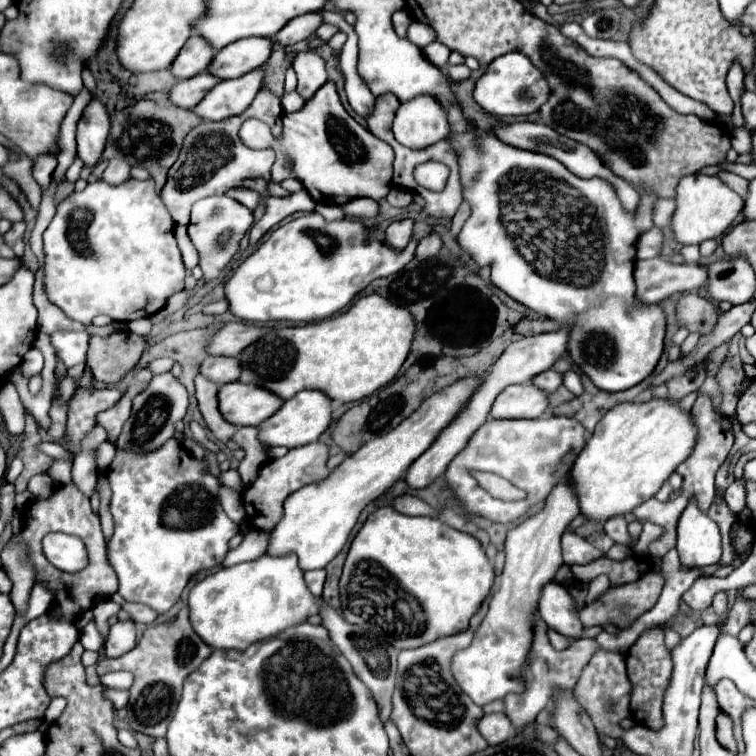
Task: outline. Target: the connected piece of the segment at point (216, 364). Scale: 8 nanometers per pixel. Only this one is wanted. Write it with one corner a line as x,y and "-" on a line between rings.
206,357
204,363
200,365
200,375
206,379
224,385
230,381
236,381
240,371
238,371
238,359
234,357

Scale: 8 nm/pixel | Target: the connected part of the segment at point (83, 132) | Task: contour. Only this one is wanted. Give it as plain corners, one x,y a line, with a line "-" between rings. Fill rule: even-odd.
92,99
88,107
82,113
82,119
78,121
78,159
84,163
84,167
94,167
104,151
106,137
110,131
110,117
106,115
106,107

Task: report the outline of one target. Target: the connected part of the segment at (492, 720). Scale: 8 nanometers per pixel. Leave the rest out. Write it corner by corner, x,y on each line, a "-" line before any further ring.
504,713
484,715
478,723
478,731
488,741
488,745
500,745
500,743
504,743
516,735
512,721

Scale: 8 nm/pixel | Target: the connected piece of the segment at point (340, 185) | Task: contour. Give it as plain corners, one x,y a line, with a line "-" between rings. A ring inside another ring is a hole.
326,81
300,111
284,115
284,131
282,139
278,139
276,161
272,165
272,181
298,179
312,199
324,205
344,205
360,197
380,201
392,185
392,161
392,147
356,123
342,107
336,85
-
286,159
294,161
292,169
286,169

